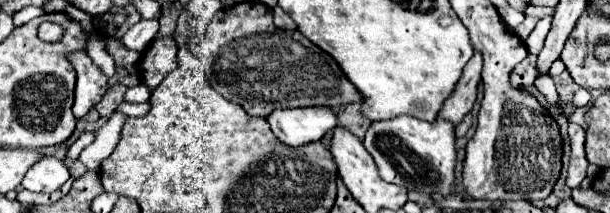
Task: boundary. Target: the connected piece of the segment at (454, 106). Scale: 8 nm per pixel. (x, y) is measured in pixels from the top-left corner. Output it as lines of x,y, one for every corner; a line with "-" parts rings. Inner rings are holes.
475,50
473,58
467,62
465,72
461,80
455,86
455,92
451,98
443,104
439,118
449,118
453,124
459,124
467,112
471,112
475,98
477,98
477,86
481,82
481,70
483,70
483,58

